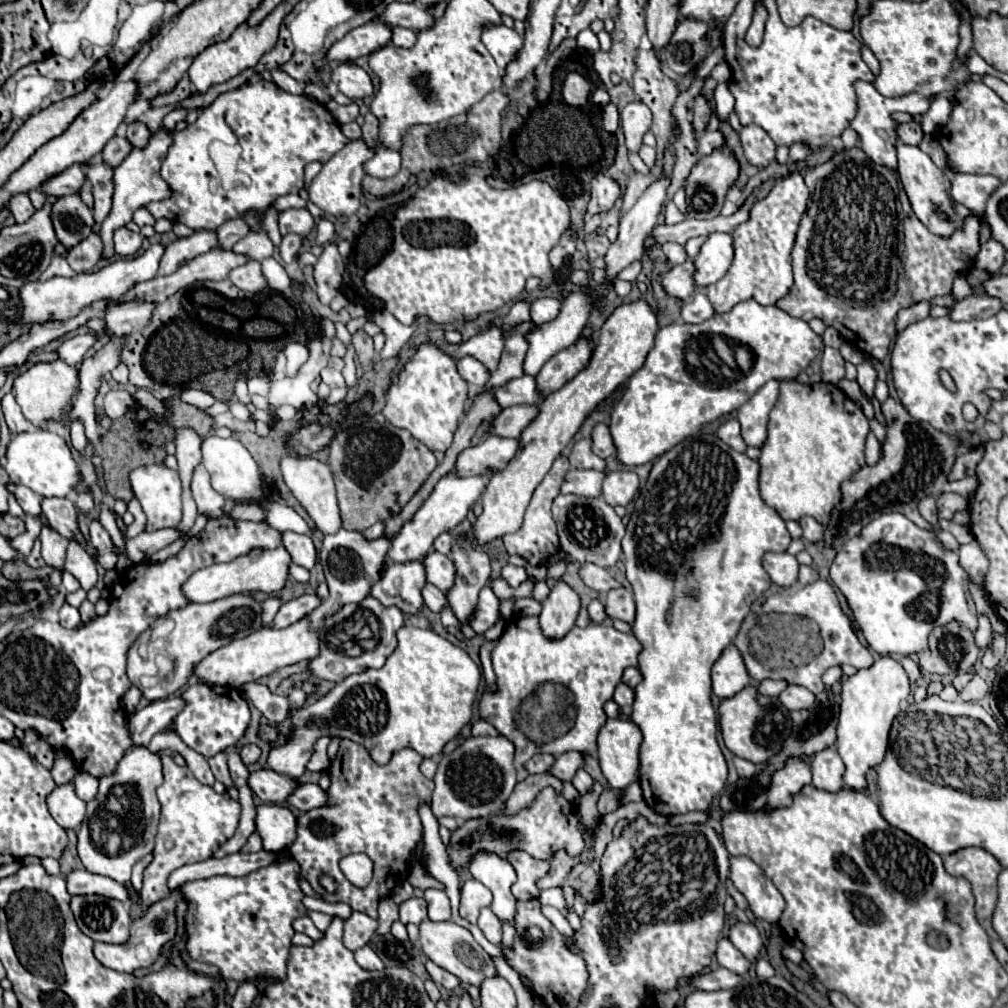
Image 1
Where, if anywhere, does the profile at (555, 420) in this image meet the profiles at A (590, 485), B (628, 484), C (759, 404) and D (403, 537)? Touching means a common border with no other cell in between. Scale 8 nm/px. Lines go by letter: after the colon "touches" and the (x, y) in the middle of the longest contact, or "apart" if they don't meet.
A: apart
B: apart
C: apart
D: touches (484, 487)

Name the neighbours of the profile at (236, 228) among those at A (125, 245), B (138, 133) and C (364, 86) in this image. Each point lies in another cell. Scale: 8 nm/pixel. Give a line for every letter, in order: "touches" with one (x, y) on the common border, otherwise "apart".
A: apart
B: apart
C: apart

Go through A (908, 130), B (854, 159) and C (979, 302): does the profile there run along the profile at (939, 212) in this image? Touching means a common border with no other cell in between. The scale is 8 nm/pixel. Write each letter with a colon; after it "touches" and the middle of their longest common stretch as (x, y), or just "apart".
A: touches (907, 143)
B: touches (917, 216)
C: apart

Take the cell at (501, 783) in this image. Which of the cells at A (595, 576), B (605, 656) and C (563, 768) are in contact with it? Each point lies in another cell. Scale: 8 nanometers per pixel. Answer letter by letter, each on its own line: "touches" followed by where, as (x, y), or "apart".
A: apart
B: touches (514, 752)
C: apart

